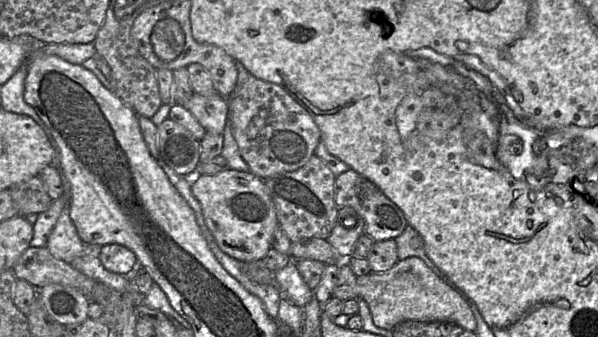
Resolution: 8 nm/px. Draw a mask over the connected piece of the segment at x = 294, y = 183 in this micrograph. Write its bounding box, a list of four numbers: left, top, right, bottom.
[263,155,337,242]

